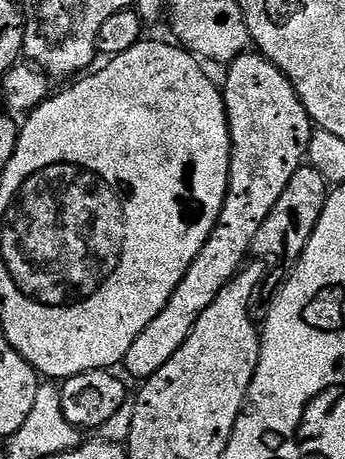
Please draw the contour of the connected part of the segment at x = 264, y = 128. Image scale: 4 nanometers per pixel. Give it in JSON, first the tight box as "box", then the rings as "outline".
{"box":[123,50,314,382],"outline":[[[255,50],[237,57],[227,65],[226,71],[228,77],[224,84],[222,80],[222,91],[232,139],[226,202],[210,238],[206,238],[206,246],[202,246],[198,258],[190,262],[190,270],[186,270],[182,282],[178,282],[178,290],[170,294],[170,302],[166,302],[162,314],[158,314],[158,318],[134,338],[134,346],[126,350],[123,371],[128,371],[137,382],[158,374],[158,370],[178,354],[206,306],[210,306],[245,267],[254,238],[258,238],[258,230],[262,230],[262,222],[266,222],[270,210],[278,206],[278,198],[282,198],[282,190],[290,186],[290,178],[306,164],[314,125],[286,74]]]}

